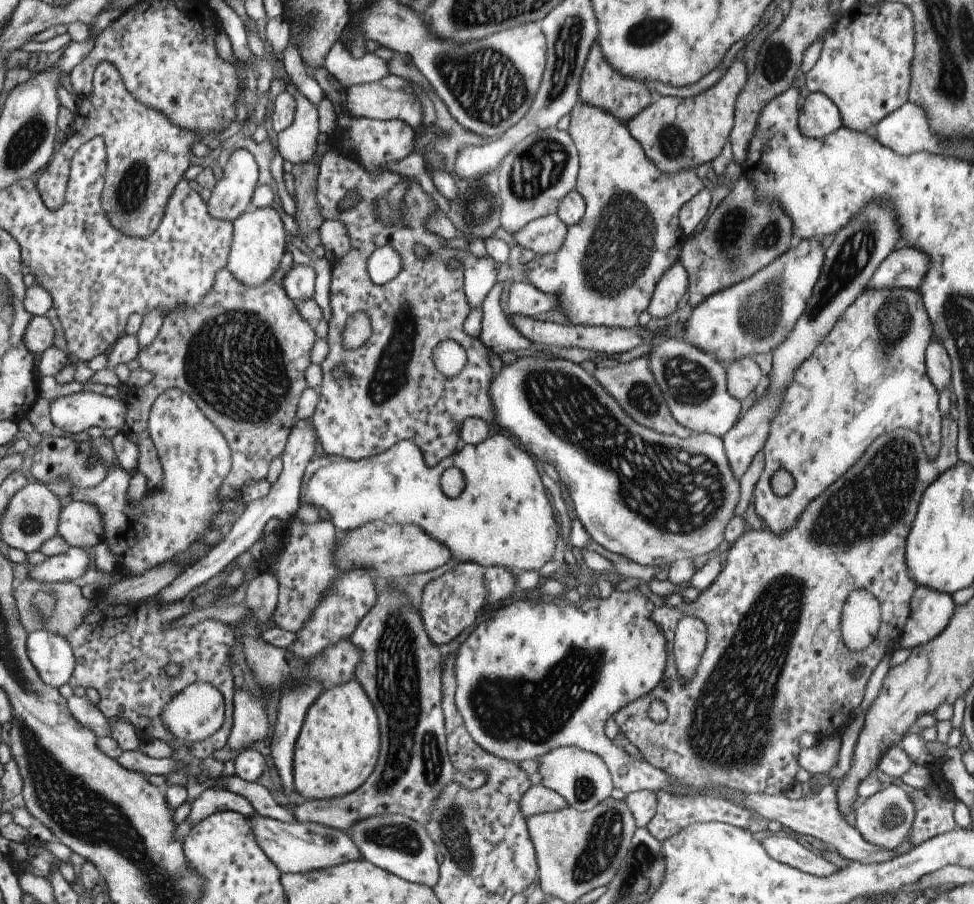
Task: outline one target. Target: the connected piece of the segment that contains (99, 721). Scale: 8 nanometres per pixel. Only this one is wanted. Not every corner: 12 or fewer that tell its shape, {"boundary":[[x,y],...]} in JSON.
{"boundary":[[70,696],[71,716],[97,737],[109,737],[109,721],[87,698]]}

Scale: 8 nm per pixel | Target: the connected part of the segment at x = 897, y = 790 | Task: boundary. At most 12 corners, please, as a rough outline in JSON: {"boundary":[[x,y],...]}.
{"boundary":[[890,784],[855,807],[855,830],[886,851],[907,838],[909,794]]}

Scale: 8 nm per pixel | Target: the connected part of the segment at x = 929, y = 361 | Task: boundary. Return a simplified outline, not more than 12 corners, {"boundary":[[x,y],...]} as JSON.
{"boundary":[[931,341],[924,350],[927,378],[939,393],[950,384],[950,358]]}

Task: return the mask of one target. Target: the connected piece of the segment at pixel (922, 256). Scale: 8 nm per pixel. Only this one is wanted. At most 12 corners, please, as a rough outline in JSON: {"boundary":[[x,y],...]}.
{"boundary":[[918,248],[892,250],[865,289],[917,291],[928,269]]}

